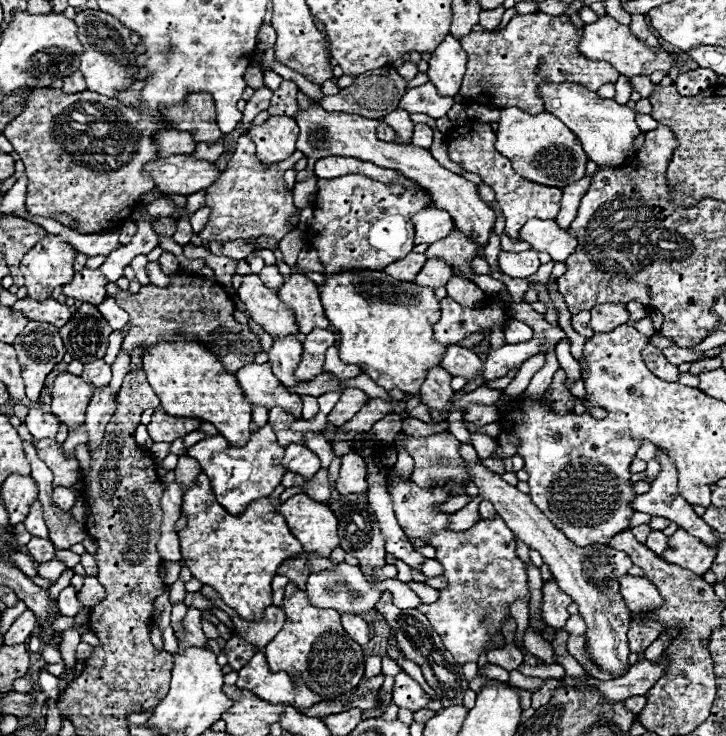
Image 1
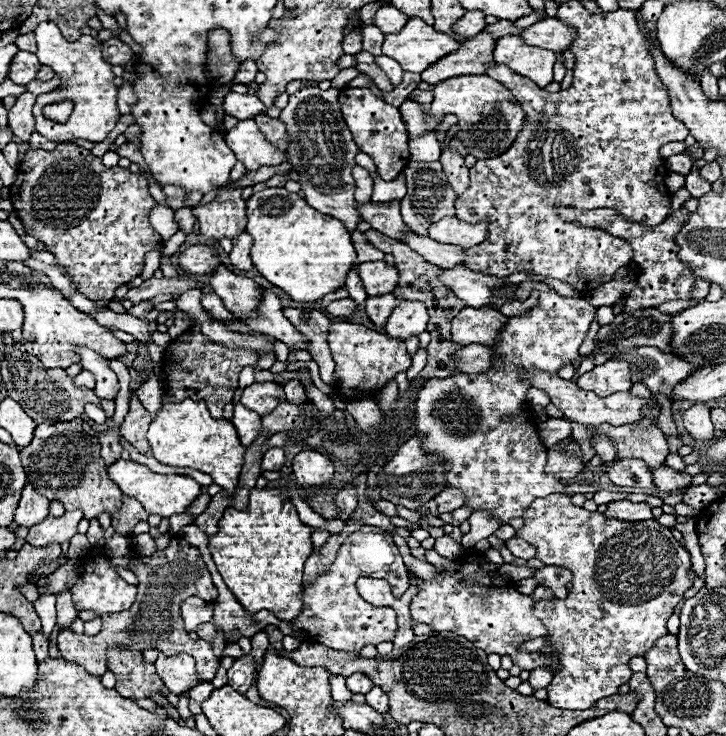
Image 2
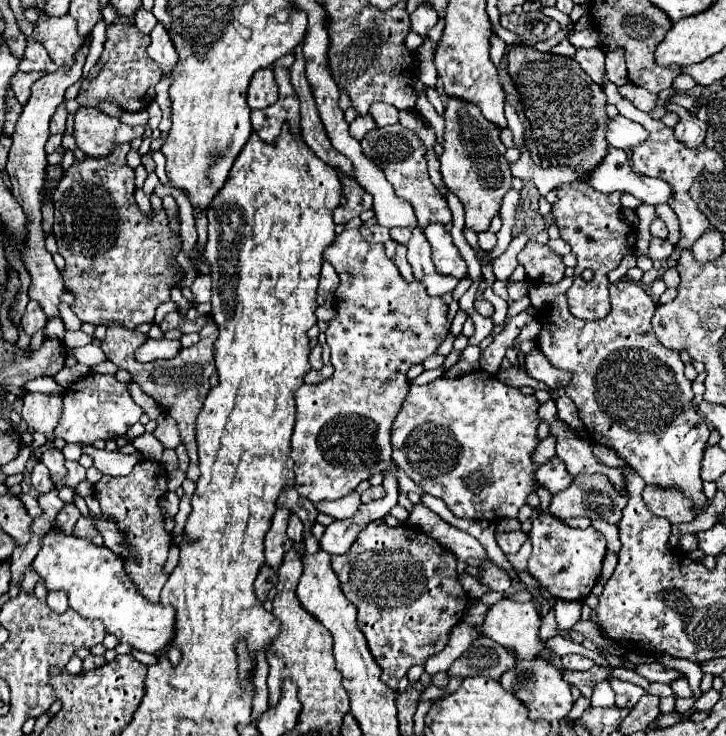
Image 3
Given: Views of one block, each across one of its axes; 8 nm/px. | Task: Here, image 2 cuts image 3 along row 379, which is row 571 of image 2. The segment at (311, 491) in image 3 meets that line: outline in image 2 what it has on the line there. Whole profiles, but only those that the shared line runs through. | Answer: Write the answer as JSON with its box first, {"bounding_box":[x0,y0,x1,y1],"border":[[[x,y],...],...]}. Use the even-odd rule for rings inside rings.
{"bounding_box":[292,526,410,652],"border":[[[362,526],[360,530],[352,532],[340,546],[330,572],[326,572],[320,582],[312,582],[304,588],[302,612],[296,620],[292,620],[294,630],[310,634],[310,638],[318,644],[346,652],[358,652],[370,644],[376,646],[380,642],[392,642],[398,630],[396,610],[390,606],[376,608],[362,600],[356,590],[356,580],[360,576],[386,580],[392,588],[394,598],[400,598],[410,586],[408,570],[402,562],[400,552],[396,550],[396,544],[392,542],[392,536],[380,532],[380,528],[376,526]]]}

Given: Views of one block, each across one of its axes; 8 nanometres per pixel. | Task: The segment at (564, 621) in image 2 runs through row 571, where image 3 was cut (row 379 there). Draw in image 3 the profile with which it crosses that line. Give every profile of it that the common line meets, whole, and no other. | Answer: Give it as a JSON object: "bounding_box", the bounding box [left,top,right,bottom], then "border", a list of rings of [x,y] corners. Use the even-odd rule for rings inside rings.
{"bounding_box":[538,280,710,512],"border":[[[620,280],[618,284],[610,284],[610,304],[612,304],[612,310],[606,318],[602,320],[580,320],[576,316],[570,314],[568,310],[568,302],[566,302],[566,296],[560,294],[556,296],[556,300],[548,306],[548,310],[540,312],[540,324],[542,324],[542,332],[538,334],[538,346],[540,350],[544,352],[544,356],[548,358],[548,362],[554,366],[554,368],[560,368],[560,370],[566,370],[572,374],[570,378],[570,384],[566,386],[566,396],[576,404],[578,412],[580,412],[580,418],[588,430],[588,436],[594,444],[600,444],[600,446],[608,446],[612,448],[622,460],[626,460],[626,464],[630,464],[642,478],[646,484],[652,484],[652,486],[660,486],[660,488],[666,488],[666,490],[680,490],[694,506],[696,512],[700,512],[708,500],[706,500],[706,494],[704,494],[704,488],[702,488],[702,478],[700,478],[700,460],[702,460],[702,454],[704,454],[704,448],[706,448],[706,442],[708,442],[708,436],[710,436],[710,430],[704,422],[704,418],[694,410],[692,406],[692,398],[694,398],[694,392],[692,392],[692,382],[684,376],[684,364],[678,356],[676,350],[670,350],[670,348],[664,348],[654,332],[652,332],[652,326],[650,326],[650,320],[654,316],[654,310],[656,310],[656,302],[644,292],[644,288],[636,282],[626,282],[626,280]]]}

